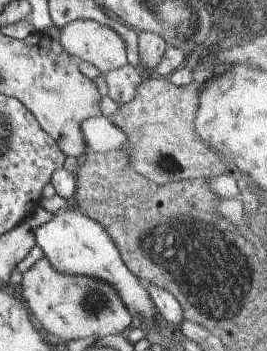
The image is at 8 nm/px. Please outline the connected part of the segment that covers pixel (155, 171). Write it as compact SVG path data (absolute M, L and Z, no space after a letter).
M144 76L132 99L109 116L112 125L125 135L126 147L121 151L126 151L131 171L156 186L225 172L224 167L211 169L212 149L207 149L209 145L201 141L194 129L202 85L193 81L185 87L175 87L167 77Z

